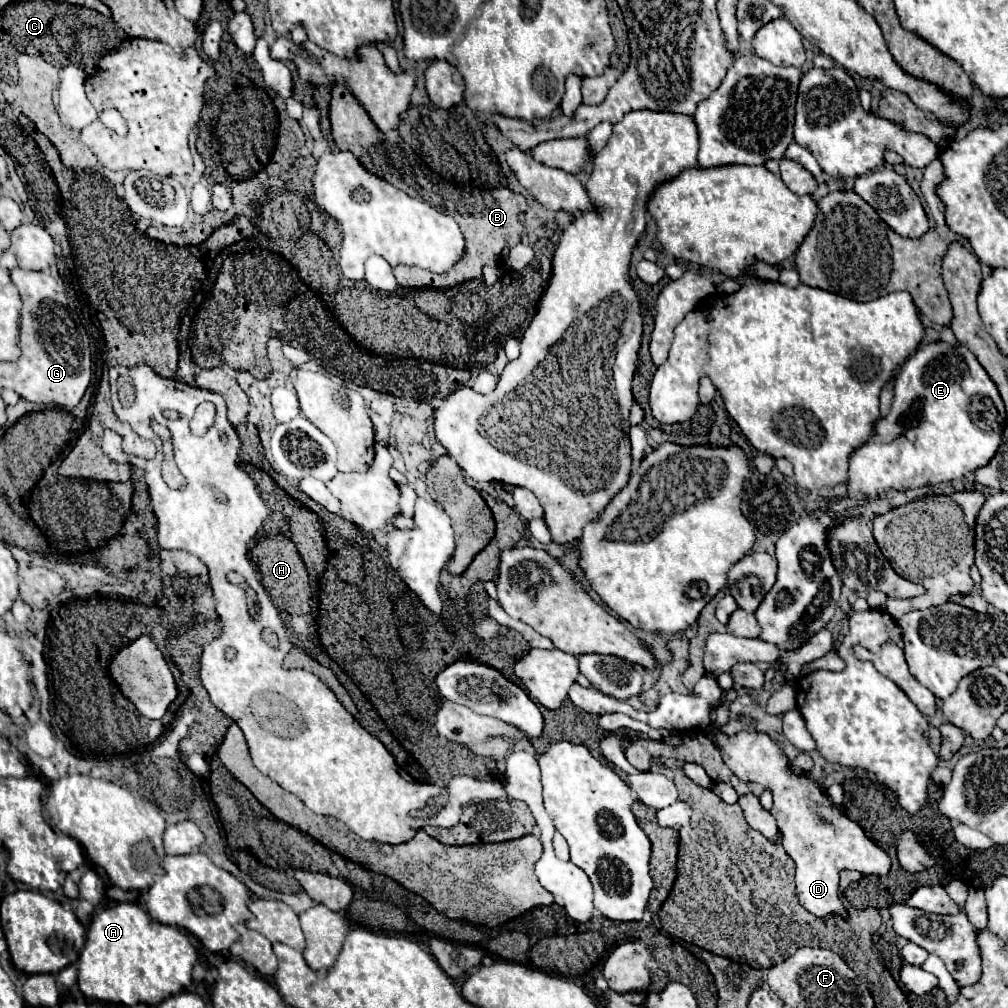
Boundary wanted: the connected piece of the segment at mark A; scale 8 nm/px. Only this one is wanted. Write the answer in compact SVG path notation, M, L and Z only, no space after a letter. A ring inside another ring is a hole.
M120 902L93 916L93 922L87 932L85 948L81 950L77 962L77 970L79 970L77 982L87 998L95 998L117 1006L119 1004L155 1006L167 996L185 992L191 986L191 970L195 960L197 960L197 952L181 928L155 922L138 903Z

